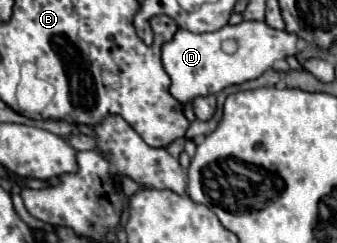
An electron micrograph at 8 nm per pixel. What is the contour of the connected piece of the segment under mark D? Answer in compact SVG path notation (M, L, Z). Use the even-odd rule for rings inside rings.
M242 21L238 25L224 25L212 33L192 33L178 29L172 41L162 45L162 65L170 75L170 95L182 107L196 97L216 95L228 85L240 85L244 81L260 77L276 61L296 55L296 41L292 33L268 27L264 21ZM224 41L230 41L230 53L224 51Z

